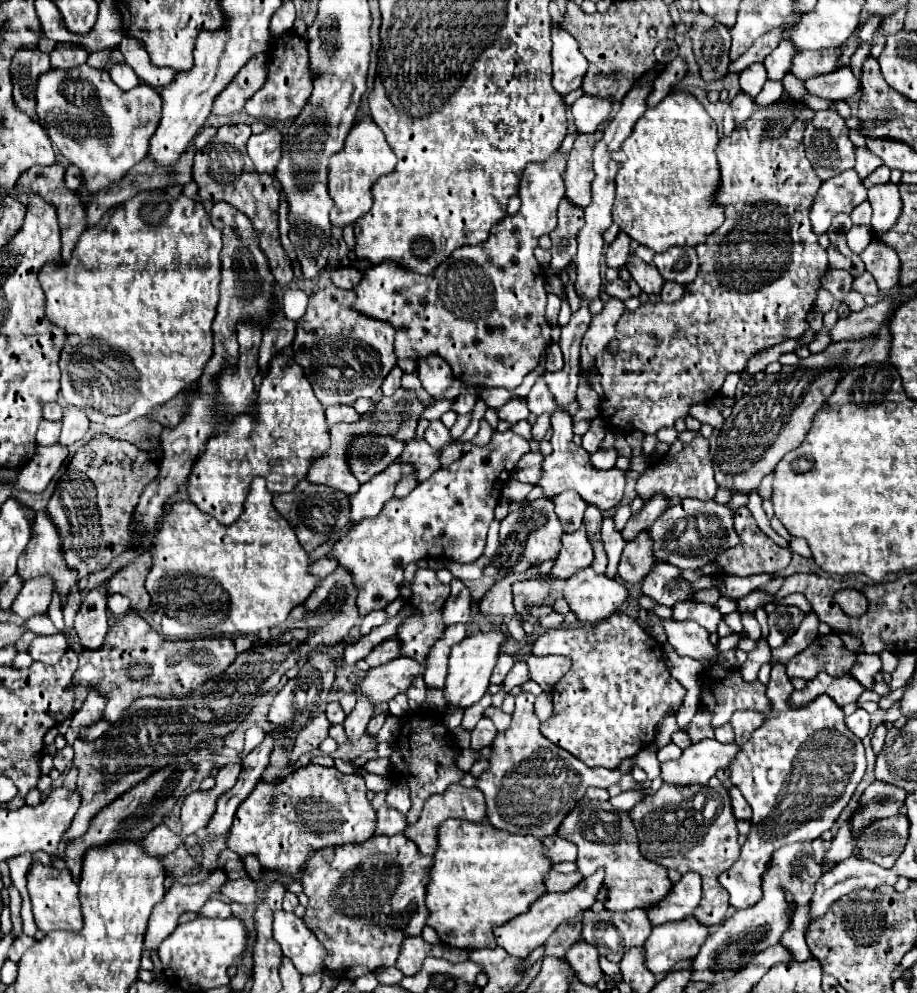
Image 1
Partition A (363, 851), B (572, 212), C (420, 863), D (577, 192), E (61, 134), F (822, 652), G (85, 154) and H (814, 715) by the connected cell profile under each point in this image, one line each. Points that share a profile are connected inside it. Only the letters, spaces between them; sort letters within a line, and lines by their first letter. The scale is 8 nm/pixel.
A C
B
D
E G
F
H

